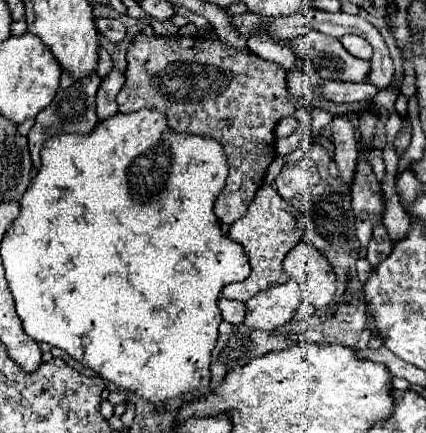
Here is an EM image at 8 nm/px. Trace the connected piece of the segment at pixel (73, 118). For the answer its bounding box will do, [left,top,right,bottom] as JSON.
[27,75,101,171]

